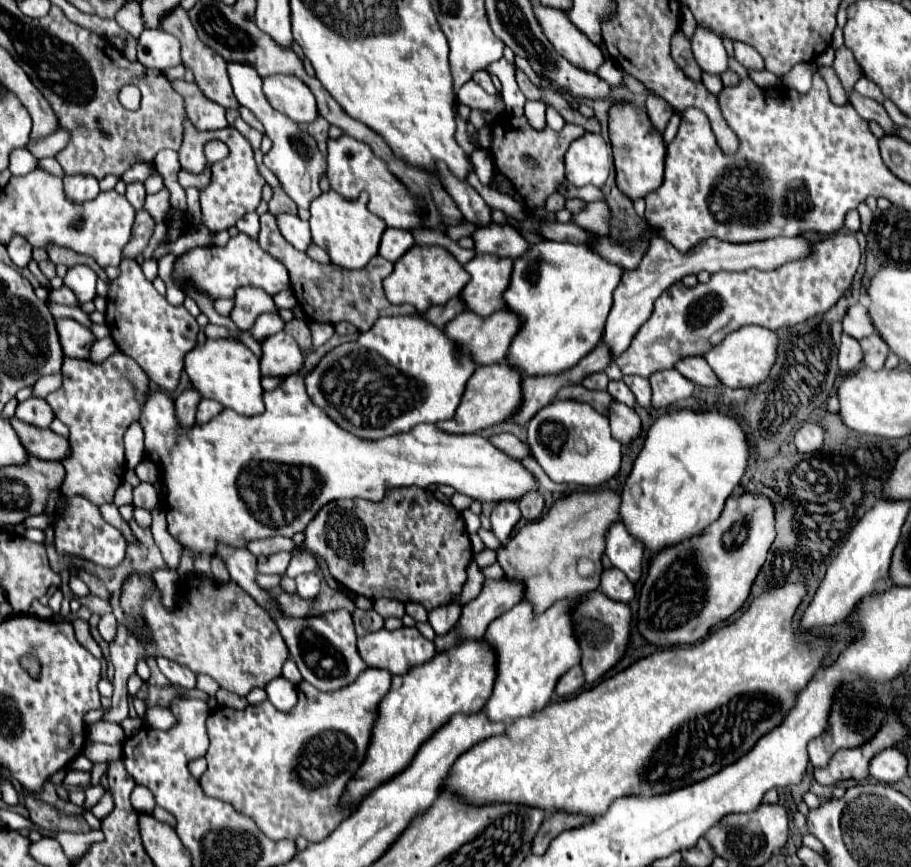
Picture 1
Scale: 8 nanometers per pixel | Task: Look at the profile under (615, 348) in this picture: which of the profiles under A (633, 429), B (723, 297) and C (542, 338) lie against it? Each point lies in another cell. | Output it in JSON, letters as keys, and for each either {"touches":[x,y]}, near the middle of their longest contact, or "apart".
{"A":"apart","B":{"touches":[765,270]},"C":{"touches":[611,306]}}

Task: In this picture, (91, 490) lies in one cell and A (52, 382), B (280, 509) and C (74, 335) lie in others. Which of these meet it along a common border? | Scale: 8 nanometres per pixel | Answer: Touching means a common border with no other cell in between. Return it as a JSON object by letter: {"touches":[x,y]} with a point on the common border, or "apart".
{"A":{"touches":[58,387]},"B":{"touches":[142,402]},"C":{"touches":[75,357]}}

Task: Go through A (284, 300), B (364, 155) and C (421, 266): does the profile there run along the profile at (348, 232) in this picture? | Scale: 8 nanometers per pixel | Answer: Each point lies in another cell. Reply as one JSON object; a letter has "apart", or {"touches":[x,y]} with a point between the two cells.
{"A":"apart","B":{"touches":[366,203]},"C":"apart"}

